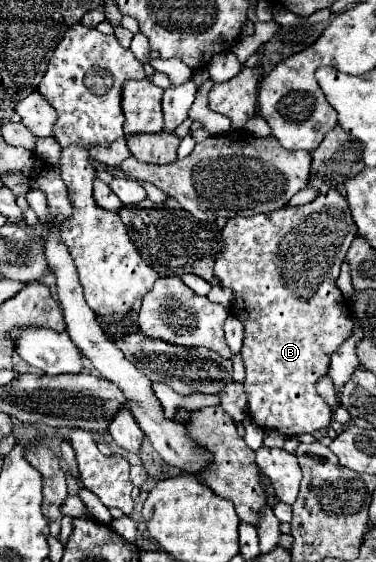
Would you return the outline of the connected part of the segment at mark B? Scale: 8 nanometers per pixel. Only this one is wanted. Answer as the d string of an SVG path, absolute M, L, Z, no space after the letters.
M329 189L327 193L321 193L317 195L315 201L307 203L307 205L301 205L301 207L283 207L283 209L277 209L277 211L271 211L271 213L259 213L259 215L253 215L253 217L235 217L235 219L229 219L227 225L223 227L221 231L221 237L225 241L225 247L221 251L221 255L217 257L217 263L215 263L215 275L221 279L221 283L229 289L233 289L235 293L235 305L233 305L233 315L243 323L245 327L245 341L243 341L243 361L245 361L245 371L247 371L247 377L245 377L245 393L247 393L247 401L249 401L249 415L253 417L253 421L259 425L259 427L267 427L267 429L277 429L281 431L283 435L291 437L291 435L301 435L301 433L313 433L317 429L323 429L331 423L331 409L327 407L327 403L317 395L315 391L315 383L319 377L323 377L329 369L329 359L333 355L333 351L349 337L351 333L351 327L353 327L353 317L349 313L349 307L337 287L337 277L339 277L339 267L345 259L345 253L351 245L351 241L357 237L357 225L353 221L353 215L349 211L349 203L347 203L347 197L341 195L339 191L335 189Z

